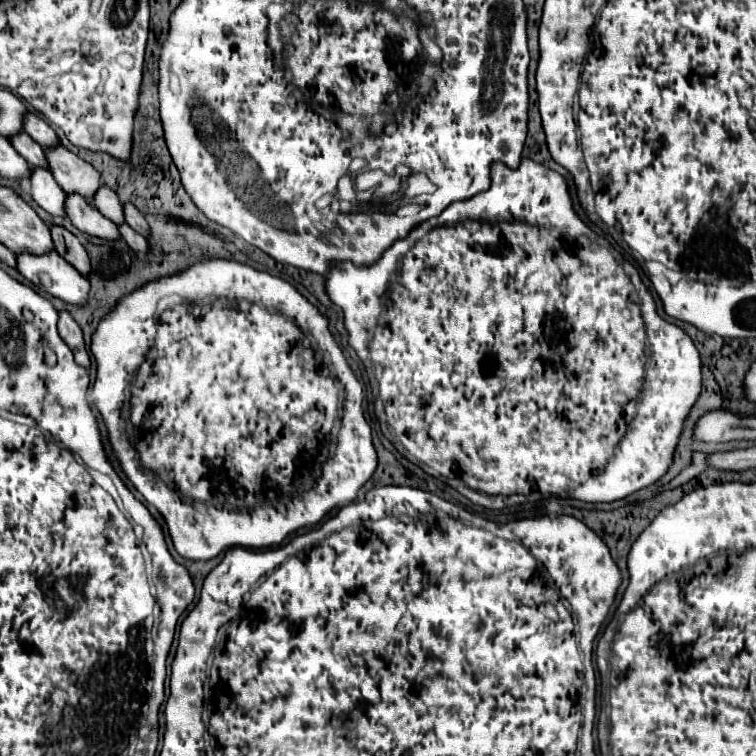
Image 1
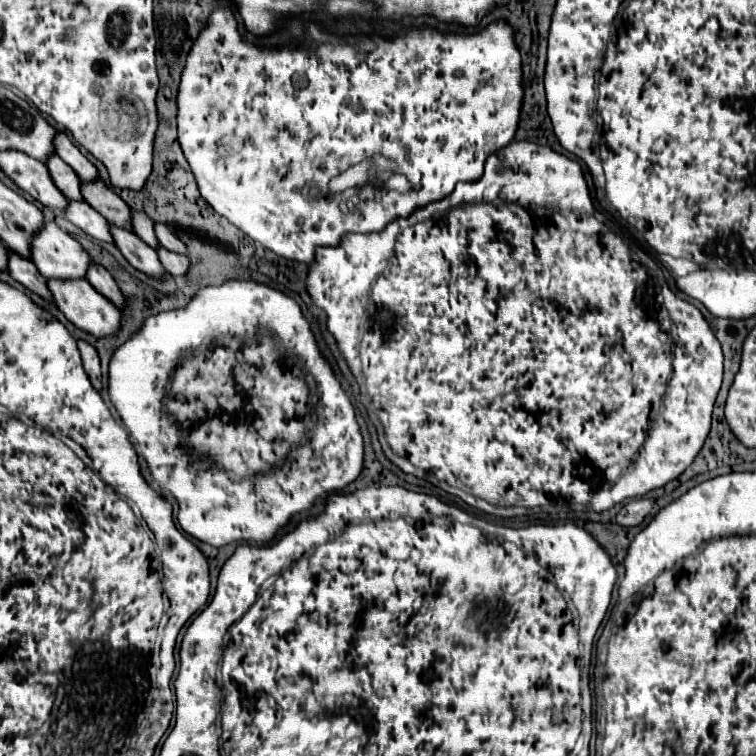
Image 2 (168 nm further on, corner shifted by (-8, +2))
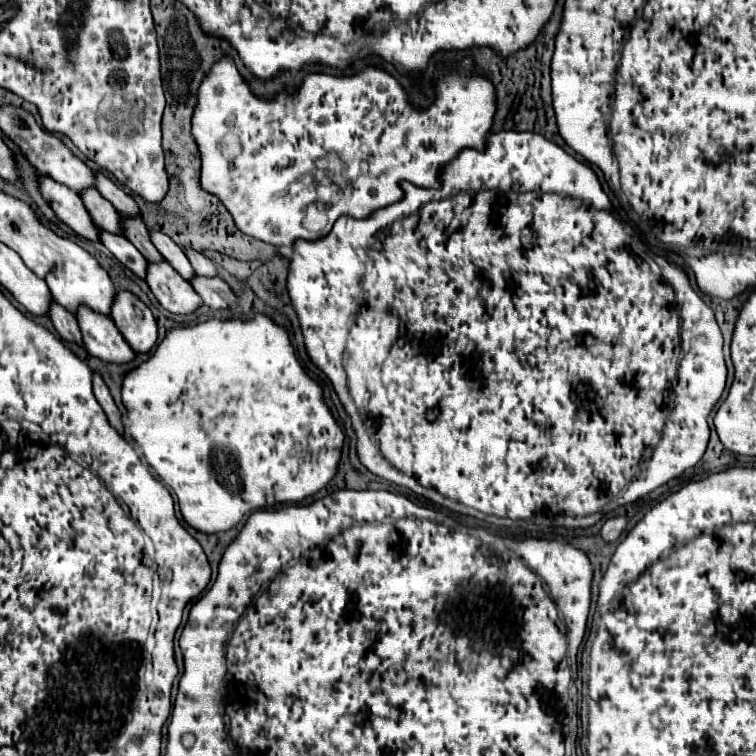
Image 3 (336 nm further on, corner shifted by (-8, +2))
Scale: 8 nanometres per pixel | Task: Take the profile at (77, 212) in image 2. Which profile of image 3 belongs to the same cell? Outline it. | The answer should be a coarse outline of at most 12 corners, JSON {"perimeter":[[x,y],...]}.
{"perimeter":[[99,229],[101,241],[125,267],[145,279],[147,261],[123,235]]}

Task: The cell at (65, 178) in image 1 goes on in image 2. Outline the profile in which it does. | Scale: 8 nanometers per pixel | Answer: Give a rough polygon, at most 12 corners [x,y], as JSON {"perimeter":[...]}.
{"perimeter":[[103,181],[83,183],[85,201],[111,225],[133,231],[131,209]]}

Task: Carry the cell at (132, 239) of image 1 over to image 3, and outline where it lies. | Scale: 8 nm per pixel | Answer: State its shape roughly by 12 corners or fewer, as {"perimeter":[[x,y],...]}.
{"perimeter":[[195,275],[189,283],[213,309],[235,299],[221,277]]}

